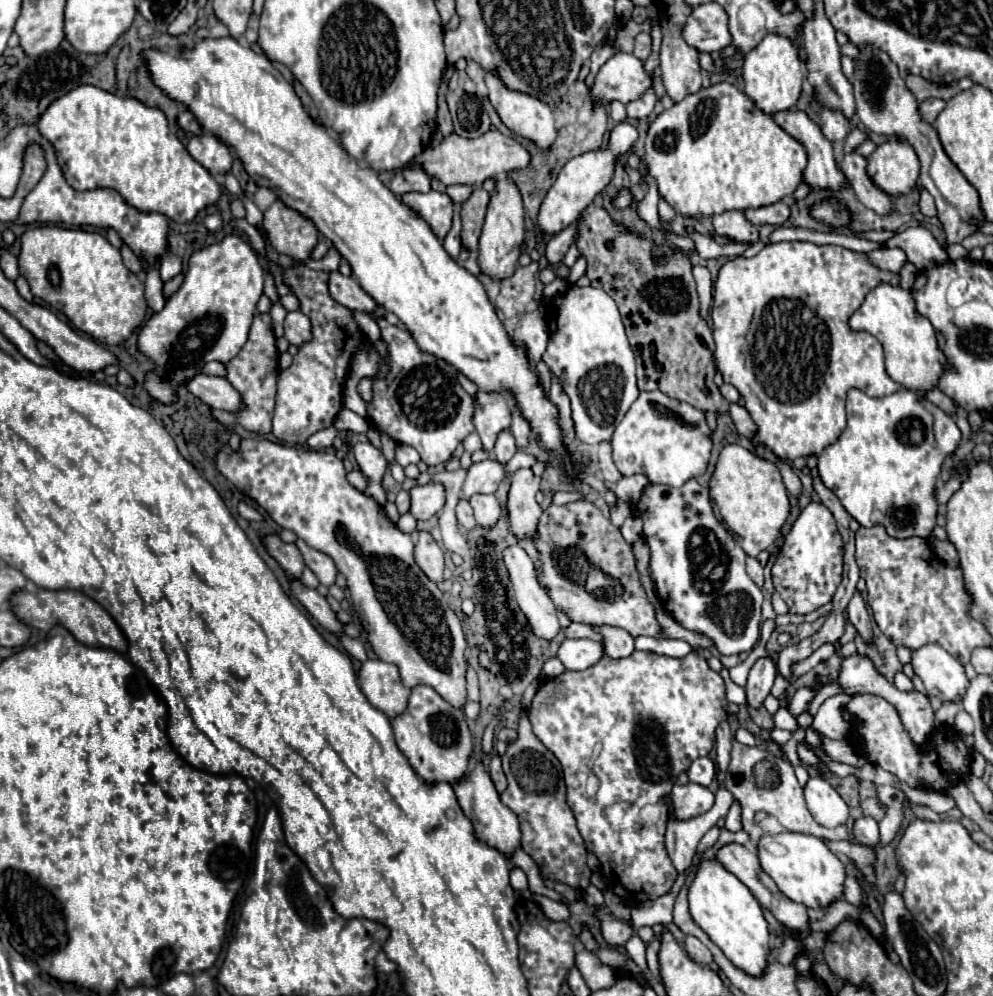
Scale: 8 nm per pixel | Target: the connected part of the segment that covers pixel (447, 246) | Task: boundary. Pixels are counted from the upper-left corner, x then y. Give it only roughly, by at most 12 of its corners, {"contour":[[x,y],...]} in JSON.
{"contour":[[456,204],[454,224],[444,238],[444,250],[456,260],[462,250],[460,204]]}

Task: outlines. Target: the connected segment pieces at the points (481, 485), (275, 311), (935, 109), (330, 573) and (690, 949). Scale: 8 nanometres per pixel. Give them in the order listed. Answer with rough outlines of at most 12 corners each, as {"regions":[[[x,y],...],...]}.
{"regions":[[[496,460],[472,464],[462,486],[462,498],[492,494],[506,476]],[[274,304],[270,316],[274,324],[274,334],[284,336],[282,330],[286,310],[280,304]],[[944,100],[920,102],[920,116],[924,122],[934,124],[940,110],[946,106]],[[296,540],[306,566],[320,584],[332,586],[336,566],[324,552]],[[694,936],[684,948],[698,964],[712,964],[712,952]]]}

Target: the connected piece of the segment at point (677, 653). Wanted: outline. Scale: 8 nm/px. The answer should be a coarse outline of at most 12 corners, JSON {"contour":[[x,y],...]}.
{"contour":[[636,638],[636,648],[684,658],[692,646],[684,640]]}

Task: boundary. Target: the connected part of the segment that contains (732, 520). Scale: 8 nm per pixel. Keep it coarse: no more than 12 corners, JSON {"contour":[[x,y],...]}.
{"contour":[[740,444],[710,478],[716,518],[750,556],[790,514],[778,466]]}

